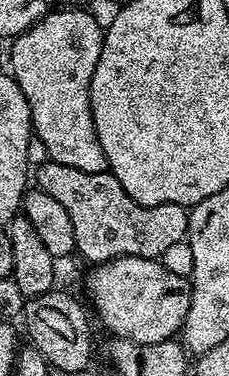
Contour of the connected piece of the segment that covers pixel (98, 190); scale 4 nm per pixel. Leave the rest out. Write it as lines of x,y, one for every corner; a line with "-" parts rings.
55,160
36,168
37,187
44,189
72,218
72,230
76,230
76,252
90,260
91,265
103,264
121,256
139,256
156,260
162,257
168,246
185,240
188,230
189,211
181,204
161,204
144,206
136,202
120,186
120,182
110,171
85,172
72,170

